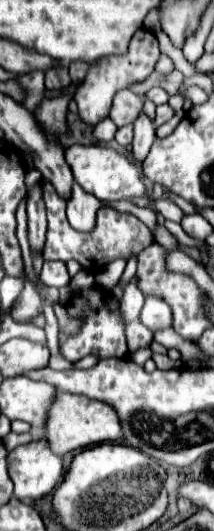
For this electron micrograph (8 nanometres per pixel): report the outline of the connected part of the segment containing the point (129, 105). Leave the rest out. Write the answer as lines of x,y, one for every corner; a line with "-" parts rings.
120,90
114,96
114,104
110,110
110,118
118,124
118,126
126,126
126,124
134,124
136,116
140,116
144,106
144,96
134,94
132,90

